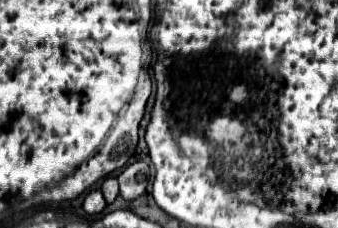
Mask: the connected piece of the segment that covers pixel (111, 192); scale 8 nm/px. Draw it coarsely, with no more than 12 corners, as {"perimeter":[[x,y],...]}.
{"perimeter":[[107,177],[101,185],[107,203],[119,195],[115,177]]}

